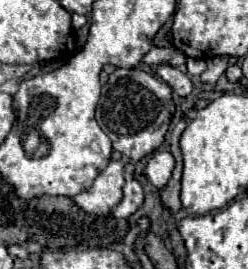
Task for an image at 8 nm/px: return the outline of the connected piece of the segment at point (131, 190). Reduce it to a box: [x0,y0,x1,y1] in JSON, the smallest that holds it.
[110,182,144,218]

